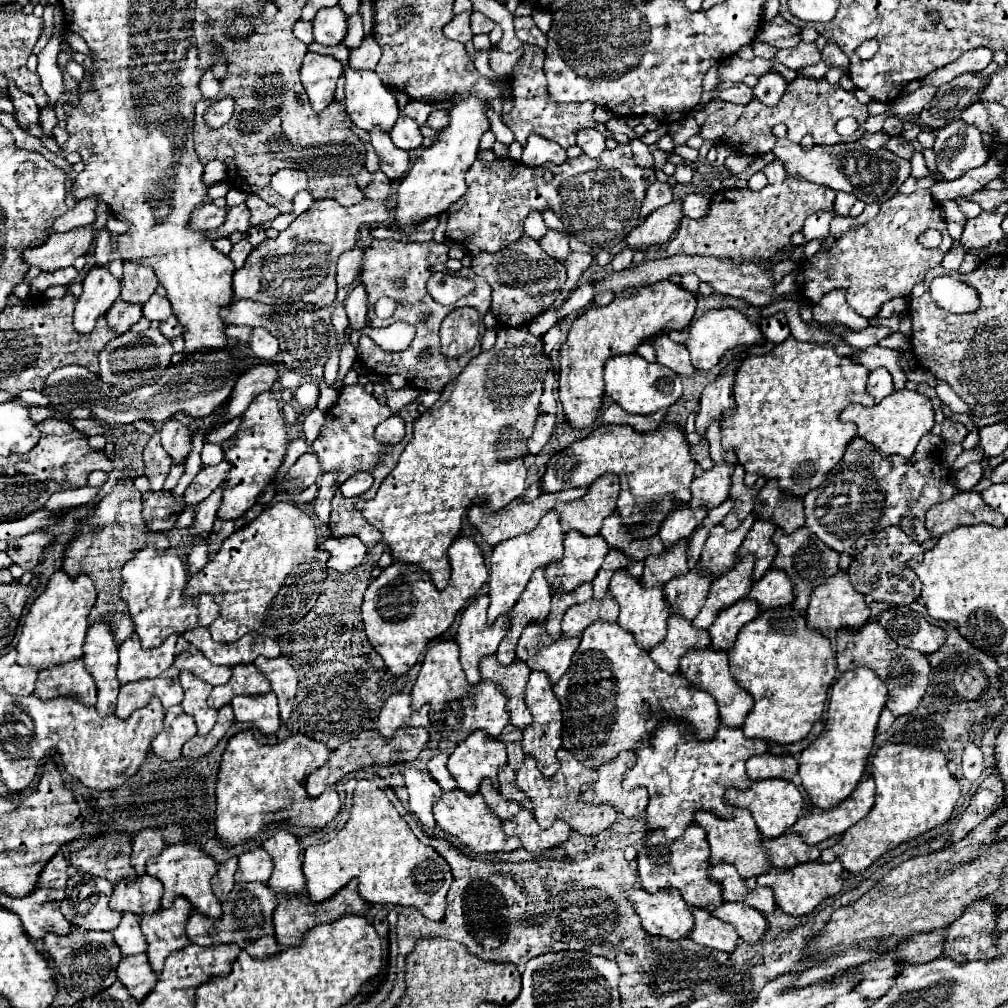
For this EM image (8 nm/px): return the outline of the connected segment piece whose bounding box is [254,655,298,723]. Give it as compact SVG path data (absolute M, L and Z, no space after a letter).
M278 655L278 657L258 657L254 663L260 671L264 671L264 675L268 677L272 691L278 697L278 707L280 707L280 719L286 723L292 711L292 699L296 695L296 685L298 685L298 677L294 667L290 665L288 657Z

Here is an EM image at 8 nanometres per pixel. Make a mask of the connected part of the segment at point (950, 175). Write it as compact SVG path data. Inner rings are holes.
M962 119L950 121L936 133L934 153L944 179L958 179L970 169L984 165L990 157L980 131Z

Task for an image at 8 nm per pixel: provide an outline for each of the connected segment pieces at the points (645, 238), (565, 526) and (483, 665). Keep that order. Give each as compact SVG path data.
M672 201L666 207L658 207L648 217L644 217L640 225L630 229L630 233L626 235L626 243L632 249L664 243L676 231L680 219L682 219L682 201Z
M604 473L588 487L588 493L576 501L556 505L562 531L580 531L582 535L598 535L602 519L616 509L620 483L618 475Z
M486 655L480 661L480 673L484 679L490 679L496 683L496 687L508 695L508 711L510 711L510 723L524 729L532 723L530 709L524 703L524 683L528 681L530 669L524 661L516 659L512 665L500 665L496 661L496 655Z

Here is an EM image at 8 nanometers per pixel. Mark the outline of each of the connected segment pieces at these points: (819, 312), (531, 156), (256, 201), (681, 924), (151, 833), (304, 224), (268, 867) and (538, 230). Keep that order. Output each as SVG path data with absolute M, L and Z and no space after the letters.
M834 289L826 293L816 305L814 305L814 321L818 323L840 323L846 327L852 327L854 331L868 327L868 319L856 315L852 307L846 303L846 291Z
M536 133L528 137L524 151L522 151L522 163L528 167L540 167L548 161L560 165L564 163L564 159L566 159L566 149L562 149L558 143L544 139Z
M248 195L246 197L246 205L250 209L250 219L252 219L252 225L260 225L264 221L272 221L280 211L268 203L264 203L258 195Z
M626 887L626 897L650 935L664 935L668 939L688 937L694 919L676 889L648 893L644 889Z
M146 827L134 837L134 847L132 847L132 867L136 873L144 873L144 863L148 857L158 855L164 847L164 837L158 827Z
M362 199L352 207L342 207L338 201L316 201L306 213L296 217L286 231L276 239L262 241L248 255L246 263L234 271L234 297L254 299L266 305L280 303L314 303L328 307L336 299L336 259L356 245L356 231L362 223L386 223L390 213L384 201Z
M262 847L240 853L238 871L234 875L236 883L248 883L248 881L266 883L270 875L272 875L272 861L270 861L270 855Z
M540 211L530 213L524 221L524 233L528 233L532 239L540 239L540 235L544 235L544 231L546 231L546 225L542 221L542 213Z

